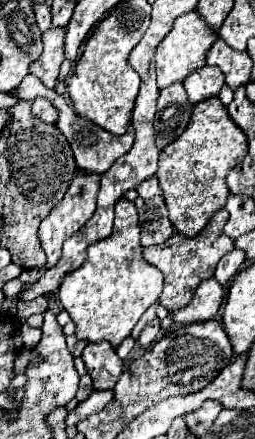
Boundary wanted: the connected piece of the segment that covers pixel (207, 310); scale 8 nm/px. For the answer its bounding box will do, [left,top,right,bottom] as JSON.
[171,278,225,324]

